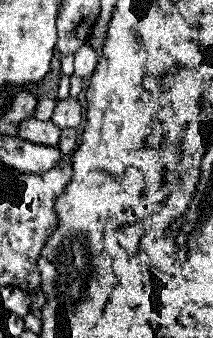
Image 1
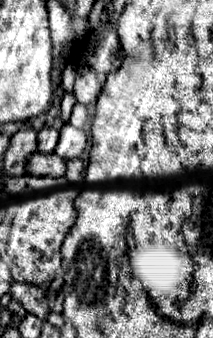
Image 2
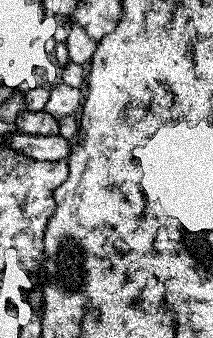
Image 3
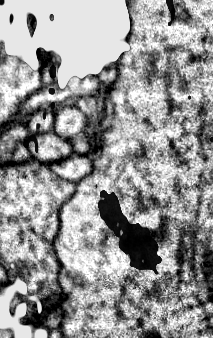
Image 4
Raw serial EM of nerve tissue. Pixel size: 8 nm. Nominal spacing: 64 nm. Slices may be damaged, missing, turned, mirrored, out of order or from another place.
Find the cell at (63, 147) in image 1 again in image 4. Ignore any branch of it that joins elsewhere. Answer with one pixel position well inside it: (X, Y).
(81, 145)

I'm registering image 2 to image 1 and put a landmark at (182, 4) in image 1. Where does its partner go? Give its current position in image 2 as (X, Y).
(181, 33)

